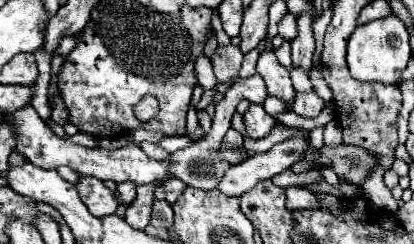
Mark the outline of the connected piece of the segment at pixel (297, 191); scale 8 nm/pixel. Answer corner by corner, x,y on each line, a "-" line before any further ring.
299,186
293,188
293,196
287,196
287,210
297,210
297,208
315,208
317,206
317,194
303,190

